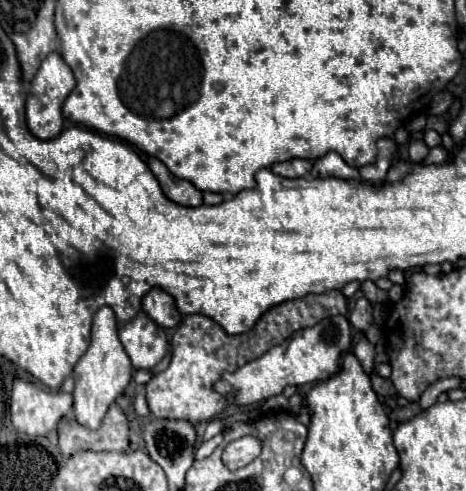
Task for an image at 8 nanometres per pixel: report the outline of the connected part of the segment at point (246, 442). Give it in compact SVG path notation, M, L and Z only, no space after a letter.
M253 435L231 441L223 449L223 463L251 463L261 453L261 441Z

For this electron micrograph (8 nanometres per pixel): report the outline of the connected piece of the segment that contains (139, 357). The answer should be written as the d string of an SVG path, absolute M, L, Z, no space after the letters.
M145 313L119 331L119 339L135 369L153 369L167 351L167 337Z

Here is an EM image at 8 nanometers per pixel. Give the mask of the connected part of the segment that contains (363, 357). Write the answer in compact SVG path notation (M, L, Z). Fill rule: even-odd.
M361 339L361 341L355 345L353 355L361 361L361 365L363 365L363 369L365 369L367 373L373 371L373 365L375 365L375 347L373 347L367 339Z

